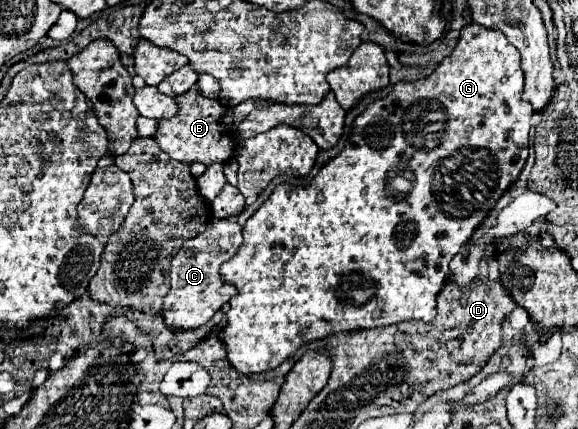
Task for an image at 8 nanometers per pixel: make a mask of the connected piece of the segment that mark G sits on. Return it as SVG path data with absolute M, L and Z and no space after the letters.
M467 24L461 30L459 42L455 50L435 68L435 72L417 82L399 82L391 88L389 96L383 100L373 102L367 110L355 118L351 136L343 152L327 162L313 184L307 188L297 188L291 184L281 184L275 192L267 198L267 202L247 220L243 228L243 246L237 254L221 266L223 282L237 288L237 296L229 300L227 310L227 324L223 328L223 344L227 348L229 364L241 374L261 374L267 370L277 368L287 358L291 358L303 344L313 340L323 340L331 334L339 332L357 332L367 328L383 328L393 326L405 320L421 320L431 322L437 314L437 294L441 292L447 274L449 262L461 250L461 246L471 238L473 230L483 224L489 212L495 208L497 200L509 188L509 184L519 176L529 156L529 130L531 130L531 116L533 108L529 102L521 100L523 92L523 70L521 70L521 56L517 48L503 36L499 30L483 28L481 24Z

